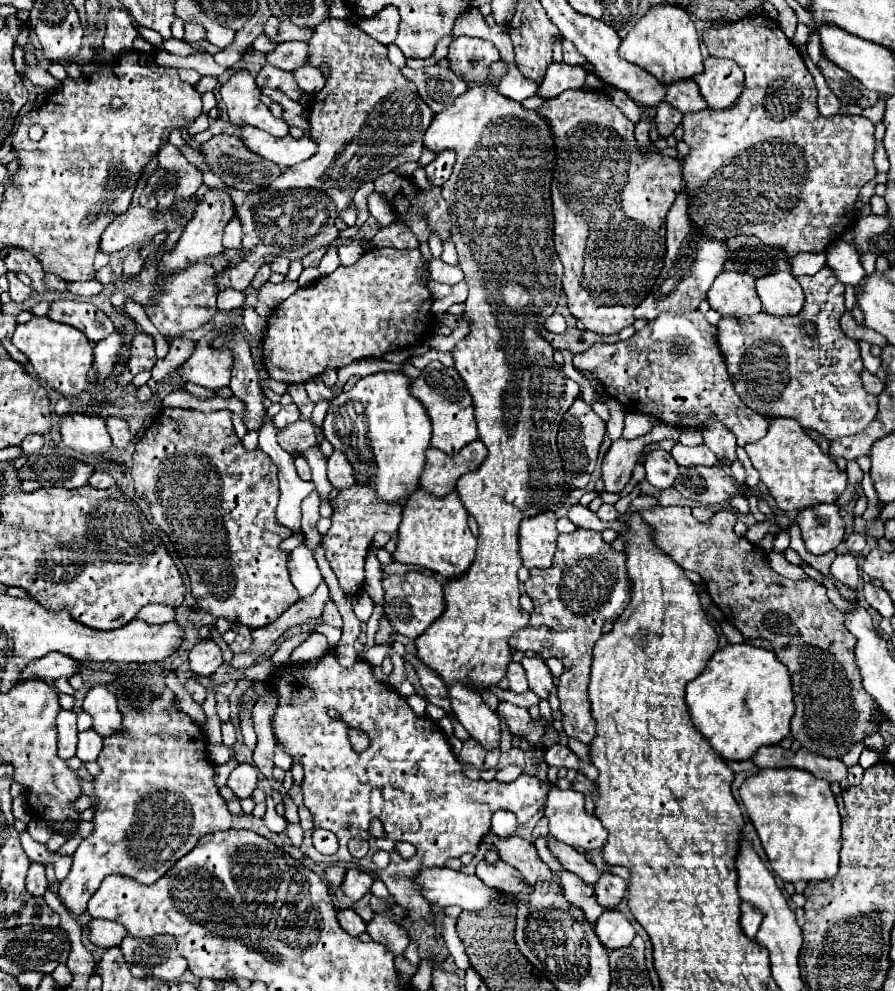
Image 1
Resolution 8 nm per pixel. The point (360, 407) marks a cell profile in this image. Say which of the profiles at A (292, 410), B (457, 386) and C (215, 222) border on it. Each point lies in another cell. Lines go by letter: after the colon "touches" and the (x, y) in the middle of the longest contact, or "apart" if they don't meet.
A: apart
B: touches (425, 410)
C: apart

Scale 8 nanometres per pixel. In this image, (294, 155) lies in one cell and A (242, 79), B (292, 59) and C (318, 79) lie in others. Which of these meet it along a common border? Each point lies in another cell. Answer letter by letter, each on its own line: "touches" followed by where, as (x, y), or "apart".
A: touches (264, 130)
B: apart
C: apart

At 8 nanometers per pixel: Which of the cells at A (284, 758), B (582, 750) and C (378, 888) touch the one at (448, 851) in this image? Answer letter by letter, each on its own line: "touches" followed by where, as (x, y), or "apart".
A: touches (286, 749)
B: apart
C: touches (387, 888)

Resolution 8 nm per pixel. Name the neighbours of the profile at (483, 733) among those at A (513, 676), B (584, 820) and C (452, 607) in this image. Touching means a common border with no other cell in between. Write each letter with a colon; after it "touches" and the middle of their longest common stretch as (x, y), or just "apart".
A: apart
B: apart
C: touches (465, 686)

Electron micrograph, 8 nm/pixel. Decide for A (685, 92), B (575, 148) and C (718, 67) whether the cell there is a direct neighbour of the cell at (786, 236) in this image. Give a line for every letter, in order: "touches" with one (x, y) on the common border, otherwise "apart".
A: touches (696, 111)
B: touches (682, 175)
C: touches (743, 81)

